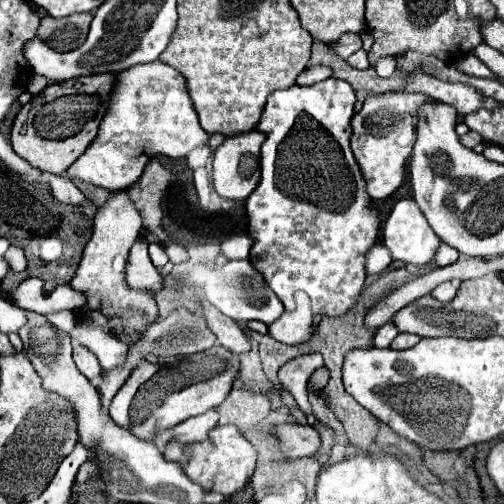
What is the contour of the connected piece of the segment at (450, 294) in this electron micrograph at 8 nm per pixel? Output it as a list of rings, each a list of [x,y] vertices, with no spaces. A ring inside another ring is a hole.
[[[449,280],[449,282],[443,282],[443,284],[439,284],[433,292],[431,292],[431,296],[433,298],[437,298],[439,302],[451,302],[453,298],[455,298],[455,294],[457,294],[457,288],[459,288],[459,280]]]

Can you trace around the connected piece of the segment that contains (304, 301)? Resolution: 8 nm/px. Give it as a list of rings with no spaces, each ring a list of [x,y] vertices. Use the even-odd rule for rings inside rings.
[[[305,292],[295,294],[295,310],[283,312],[279,320],[271,324],[271,336],[283,344],[295,346],[295,344],[305,344],[315,336],[315,322],[313,322],[313,312],[311,312],[311,300]]]

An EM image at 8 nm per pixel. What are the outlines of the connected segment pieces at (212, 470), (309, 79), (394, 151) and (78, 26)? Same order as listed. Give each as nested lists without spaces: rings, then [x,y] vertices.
[[[217,426],[209,432],[209,438],[199,444],[177,444],[169,442],[165,450],[165,458],[171,462],[181,464],[185,474],[199,486],[203,486],[205,492],[217,492],[223,496],[231,496],[239,490],[243,490],[255,472],[255,460],[257,450],[251,442],[243,438],[243,434],[235,426]]]
[[[309,66],[305,68],[299,78],[297,78],[297,84],[299,86],[311,86],[315,82],[321,82],[321,80],[327,80],[331,76],[331,68],[327,66]]]
[[[371,92],[363,102],[361,112],[353,114],[351,150],[363,172],[367,194],[371,196],[371,200],[385,200],[405,180],[405,164],[411,156],[411,148],[417,138],[415,134],[417,108],[425,102],[433,102],[433,98],[411,92],[383,92],[383,94]]]
[[[75,14],[65,18],[45,16],[37,30],[37,36],[57,52],[69,52],[79,48],[89,32],[93,16],[91,14]]]

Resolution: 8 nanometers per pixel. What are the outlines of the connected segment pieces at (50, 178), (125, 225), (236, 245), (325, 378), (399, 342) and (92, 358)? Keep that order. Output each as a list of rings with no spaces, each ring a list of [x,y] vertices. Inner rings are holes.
[[[43,172],[43,182],[47,182],[51,186],[53,196],[59,202],[63,202],[63,204],[79,206],[85,200],[83,192],[71,180],[67,180],[65,176],[57,176],[57,174],[51,174],[51,172]]]
[[[125,190],[113,192],[107,204],[97,210],[97,216],[93,220],[93,236],[83,250],[83,258],[79,262],[75,278],[69,282],[69,286],[73,286],[75,290],[87,294],[87,304],[83,306],[83,310],[79,310],[79,320],[97,324],[105,332],[111,332],[125,342],[129,338],[121,330],[143,332],[159,316],[153,294],[133,290],[125,282],[125,266],[127,266],[129,250],[133,242],[139,238],[139,230],[141,230],[141,216],[131,204],[127,192]],[[129,308],[143,310],[143,316],[141,314],[135,316]]]
[[[247,232],[243,234],[237,234],[237,236],[231,236],[227,238],[223,244],[223,254],[231,260],[239,260],[239,258],[247,258],[249,256],[249,250],[251,250],[251,236]]]
[[[319,368],[313,372],[313,376],[309,378],[309,390],[315,390],[315,392],[321,392],[325,388],[325,384],[329,382],[329,372],[327,368]]]
[[[397,334],[397,338],[389,344],[389,348],[393,350],[407,350],[407,348],[413,348],[421,338],[415,336],[415,334]]]
[[[85,346],[73,348],[73,360],[75,360],[77,368],[81,370],[81,374],[85,374],[89,380],[93,380],[95,376],[101,374],[101,366],[99,366],[97,356],[91,350],[87,350]]]

